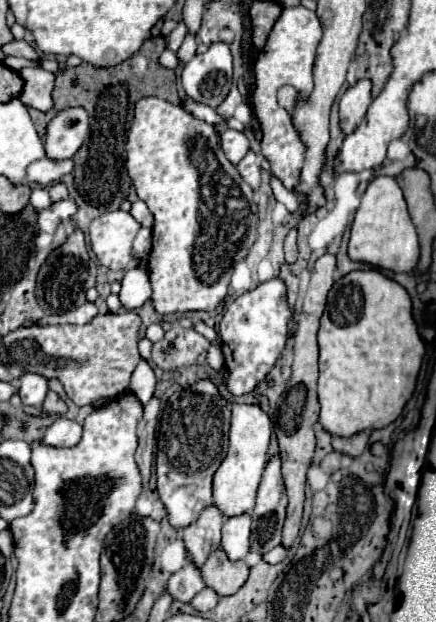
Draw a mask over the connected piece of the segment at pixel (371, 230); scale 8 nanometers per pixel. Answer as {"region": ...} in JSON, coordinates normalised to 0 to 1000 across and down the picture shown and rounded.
{"region":[[[869,281],[846,294],[805,362],[800,413],[810,420],[833,420],[865,432],[897,432],[911,439],[938,439],[952,432],[961,420],[961,387],[933,339],[924,307],[906,285]]]}

